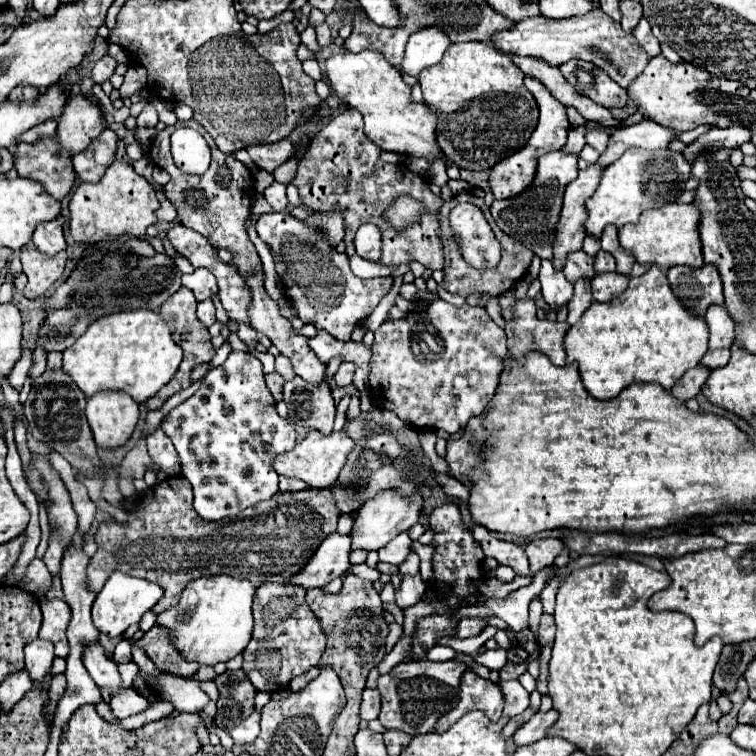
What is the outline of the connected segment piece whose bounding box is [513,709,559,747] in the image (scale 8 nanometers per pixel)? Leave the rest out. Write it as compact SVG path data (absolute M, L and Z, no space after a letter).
M555 709L543 713L543 711L537 711L537 715L533 715L521 729L515 731L513 735L513 741L515 745L529 745L533 741L539 741L541 737L547 735L547 729L553 725L553 721L559 719L559 713Z

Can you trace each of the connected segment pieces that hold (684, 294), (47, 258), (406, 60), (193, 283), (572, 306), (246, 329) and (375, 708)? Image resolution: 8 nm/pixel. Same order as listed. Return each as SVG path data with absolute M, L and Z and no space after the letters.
M713 263L697 269L677 265L669 269L667 277L669 277L671 289L677 293L677 297L681 297L681 303L697 315L703 315L713 301L723 303L721 275L717 265Z
M23 247L21 263L23 263L23 273L29 277L23 295L27 299L45 295L51 289L51 285L61 277L65 269L65 261L67 261L65 251L59 251L57 255L47 255L37 247Z
M421 29L413 33L407 41L401 71L417 77L421 69L439 63L449 45L451 41L445 37L445 33L441 33L441 29Z
M195 269L191 275L183 275L183 285L195 293L197 301L203 301L219 291L215 275L207 269Z
M581 277L581 279L575 283L573 299L567 303L567 307L569 307L567 323L569 323L569 325L575 325L575 323L579 321L579 317L583 315L583 311L585 311L591 303L593 303L593 297L591 297L589 279L587 279L587 277Z
M239 321L239 323L237 323L237 335L239 335L239 339L247 345L249 351L255 351L255 349L257 349L257 345L259 345L259 341L257 341L257 331L255 331L251 325Z
M365 689L363 691L363 701L361 701L361 719L371 721L377 719L381 711L381 699L375 693L375 689Z

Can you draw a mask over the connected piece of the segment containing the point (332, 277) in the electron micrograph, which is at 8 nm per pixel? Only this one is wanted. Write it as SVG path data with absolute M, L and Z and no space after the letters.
M265 213L257 219L257 233L269 245L275 257L275 269L281 275L285 295L291 299L297 315L315 325L317 329L327 331L339 341L351 337L353 327L371 315L381 297L389 293L393 279L359 279L349 271L347 255L339 255L333 247L321 239L319 233L313 233L303 221L297 221L289 213Z

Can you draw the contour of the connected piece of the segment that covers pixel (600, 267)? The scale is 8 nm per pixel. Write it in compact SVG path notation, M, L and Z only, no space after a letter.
M599 251L595 255L595 271L597 273L605 273L605 271L615 271L615 259L605 253L605 251Z

